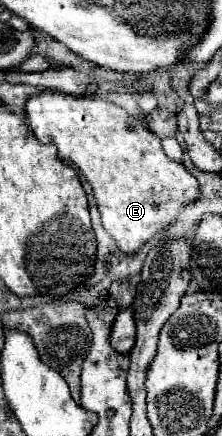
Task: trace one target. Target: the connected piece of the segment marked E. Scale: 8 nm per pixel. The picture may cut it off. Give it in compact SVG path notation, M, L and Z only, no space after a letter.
M48 91L28 99L26 119L30 129L42 143L48 145L54 143L58 149L58 157L66 165L72 163L76 169L84 173L84 177L92 185L102 215L102 225L124 255L138 253L140 247L144 247L146 241L154 237L154 233L168 229L176 221L178 213L186 209L192 201L196 201L200 193L200 185L196 177L190 175L186 167L166 157L160 145L160 137L154 135L140 119L128 115L124 109L116 107L110 101L78 99L74 95L66 95L60 91Z

